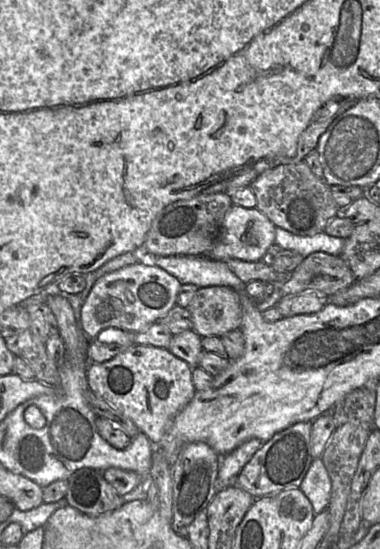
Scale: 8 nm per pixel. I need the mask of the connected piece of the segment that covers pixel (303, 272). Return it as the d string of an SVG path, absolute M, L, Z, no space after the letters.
M315 252L287 276L286 282L281 286L281 298L302 292L331 296L355 281L353 272L340 256Z

